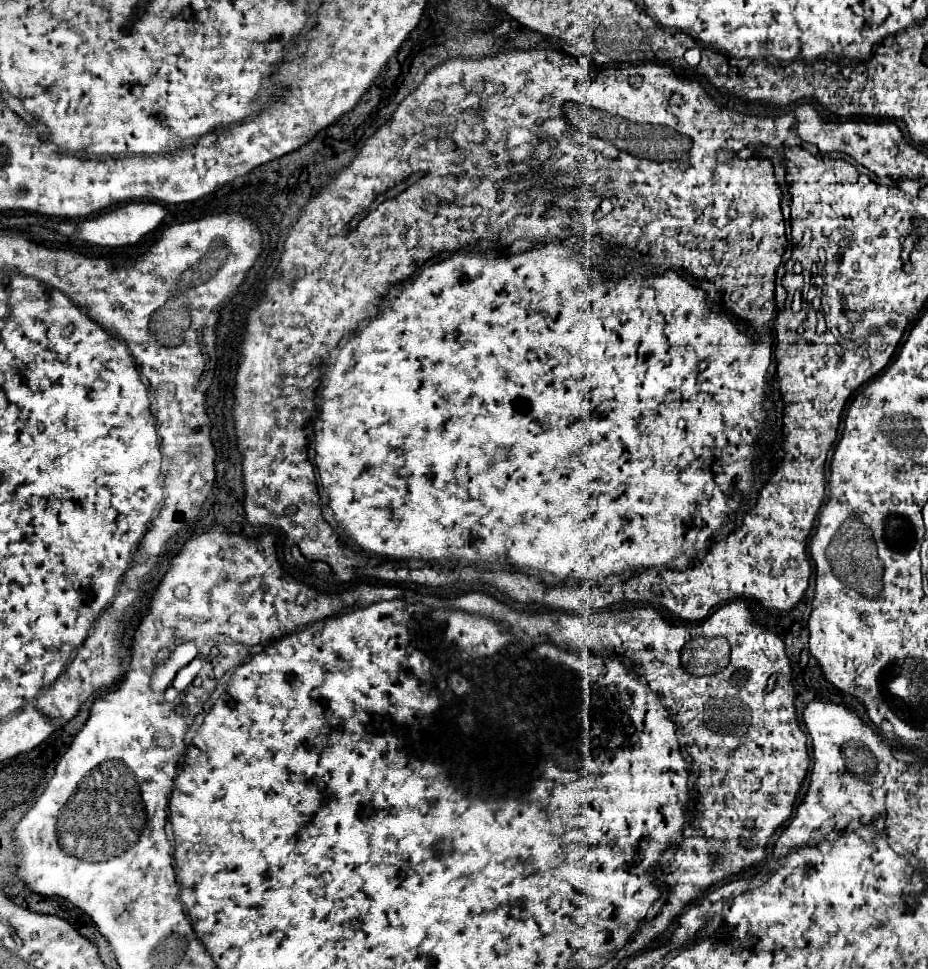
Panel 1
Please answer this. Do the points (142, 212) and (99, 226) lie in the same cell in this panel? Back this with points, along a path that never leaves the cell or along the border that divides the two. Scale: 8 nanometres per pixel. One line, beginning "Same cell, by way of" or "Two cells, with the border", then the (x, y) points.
Same cell, by way of (121, 223)

